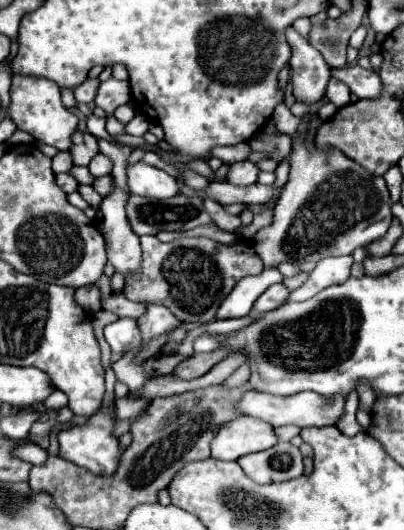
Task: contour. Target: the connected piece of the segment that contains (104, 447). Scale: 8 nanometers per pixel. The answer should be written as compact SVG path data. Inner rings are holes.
M104 412L94 414L92 418L88 418L88 422L84 426L72 428L68 432L58 434L58 442L60 442L60 456L68 462L74 462L82 468L88 468L90 472L96 474L112 474L118 466L122 448L118 444L118 440L112 436L112 426L116 422L116 416L108 416Z

